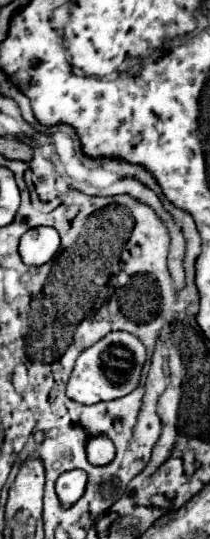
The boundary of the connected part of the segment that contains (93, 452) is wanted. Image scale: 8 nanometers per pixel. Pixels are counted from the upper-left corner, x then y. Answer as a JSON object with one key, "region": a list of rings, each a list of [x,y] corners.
{"region":[[[97,435],[87,443],[87,459],[91,465],[107,465],[115,457],[115,445],[109,437]]]}

